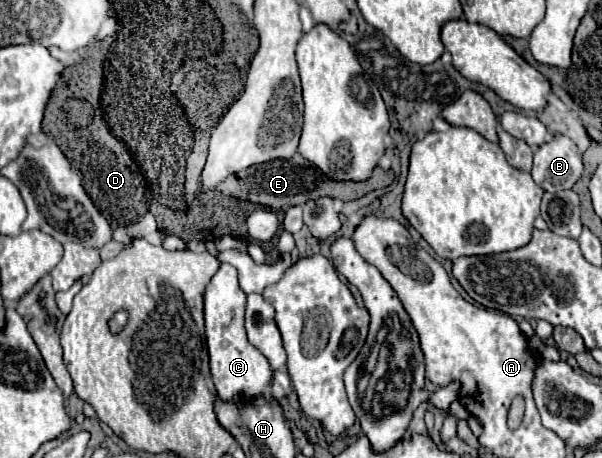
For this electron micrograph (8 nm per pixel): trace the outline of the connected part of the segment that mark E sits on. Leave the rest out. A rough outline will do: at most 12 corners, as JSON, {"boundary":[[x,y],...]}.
{"boundary":[[295,153],[253,165],[217,185],[269,209],[323,195],[357,199],[389,185],[375,167],[365,181],[333,181]]}

